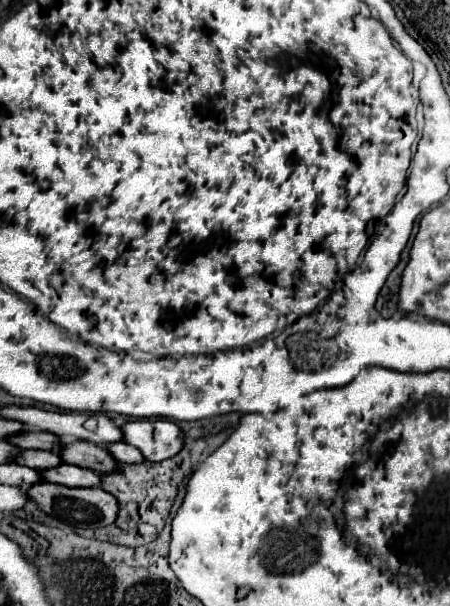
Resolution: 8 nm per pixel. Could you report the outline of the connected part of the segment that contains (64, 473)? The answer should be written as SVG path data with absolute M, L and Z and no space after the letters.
M62 464L54 470L44 470L40 472L46 482L52 484L64 484L64 486L76 486L76 488L96 488L102 484L100 474L88 468L72 466L72 464Z

